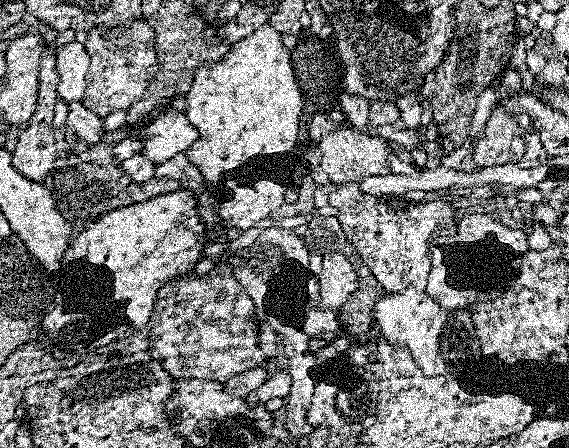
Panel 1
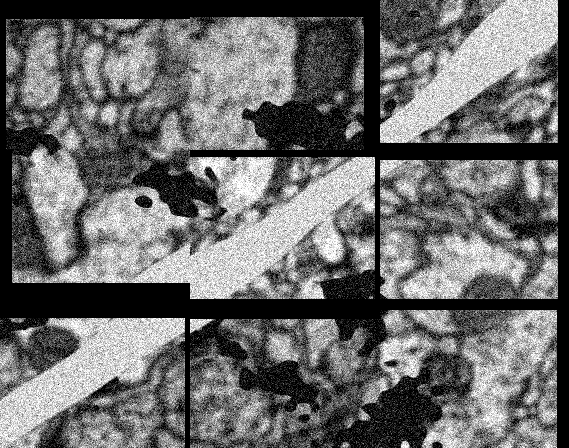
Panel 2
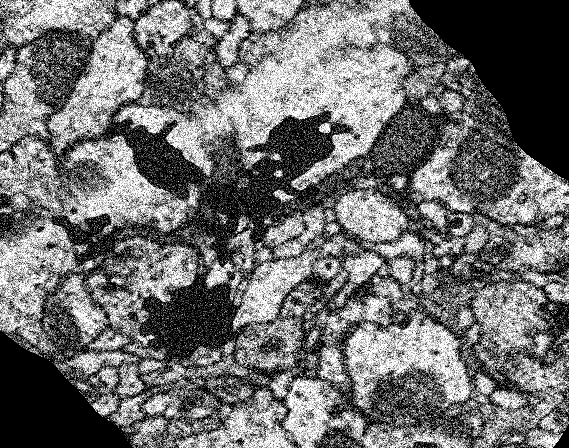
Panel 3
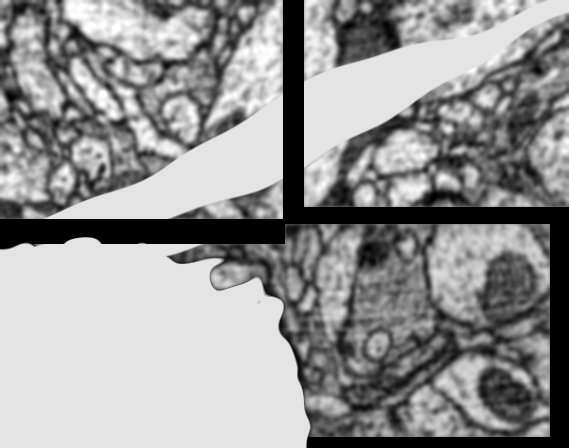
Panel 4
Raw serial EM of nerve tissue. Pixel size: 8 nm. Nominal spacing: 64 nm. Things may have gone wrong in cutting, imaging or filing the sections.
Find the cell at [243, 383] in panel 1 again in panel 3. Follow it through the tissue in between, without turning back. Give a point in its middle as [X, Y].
[110, 338]

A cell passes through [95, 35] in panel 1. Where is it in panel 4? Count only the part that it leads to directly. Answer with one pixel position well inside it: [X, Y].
[130, 72]

